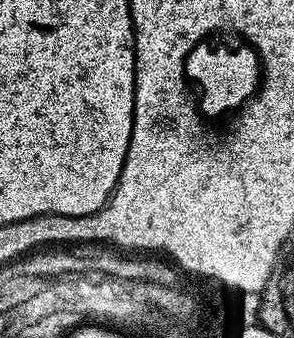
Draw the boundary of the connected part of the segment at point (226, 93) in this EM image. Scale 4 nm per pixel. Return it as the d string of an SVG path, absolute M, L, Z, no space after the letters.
M203 39L196 42L185 57L186 80L190 83L198 110L207 119L240 110L260 88L262 71L256 49L242 41L221 41L224 40Z

